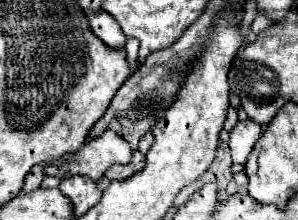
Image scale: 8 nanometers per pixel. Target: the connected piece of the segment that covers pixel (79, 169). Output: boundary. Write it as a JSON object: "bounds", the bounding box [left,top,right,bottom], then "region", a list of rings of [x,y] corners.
{"bounds":[57,130,132,182],"region":[[[106,130],[104,134],[88,140],[63,166],[57,166],[58,177],[80,174],[98,182],[110,166],[128,164],[130,156],[132,156],[130,144],[116,132]]]}

